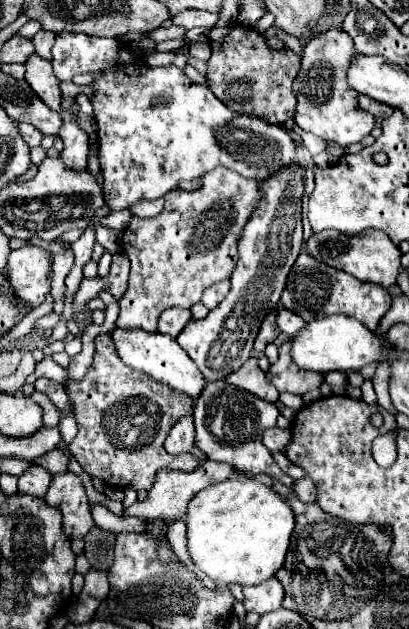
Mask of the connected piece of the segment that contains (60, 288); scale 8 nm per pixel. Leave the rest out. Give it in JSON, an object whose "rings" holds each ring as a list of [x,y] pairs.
{"rings":[[[33,236],[29,240],[29,244],[33,244],[47,250],[53,254],[53,280],[50,294],[54,297],[53,310],[56,314],[61,314],[64,308],[64,292],[65,292],[65,278],[69,274],[74,264],[74,254],[71,248],[65,246],[57,241],[47,242],[41,240],[38,236]]]}

